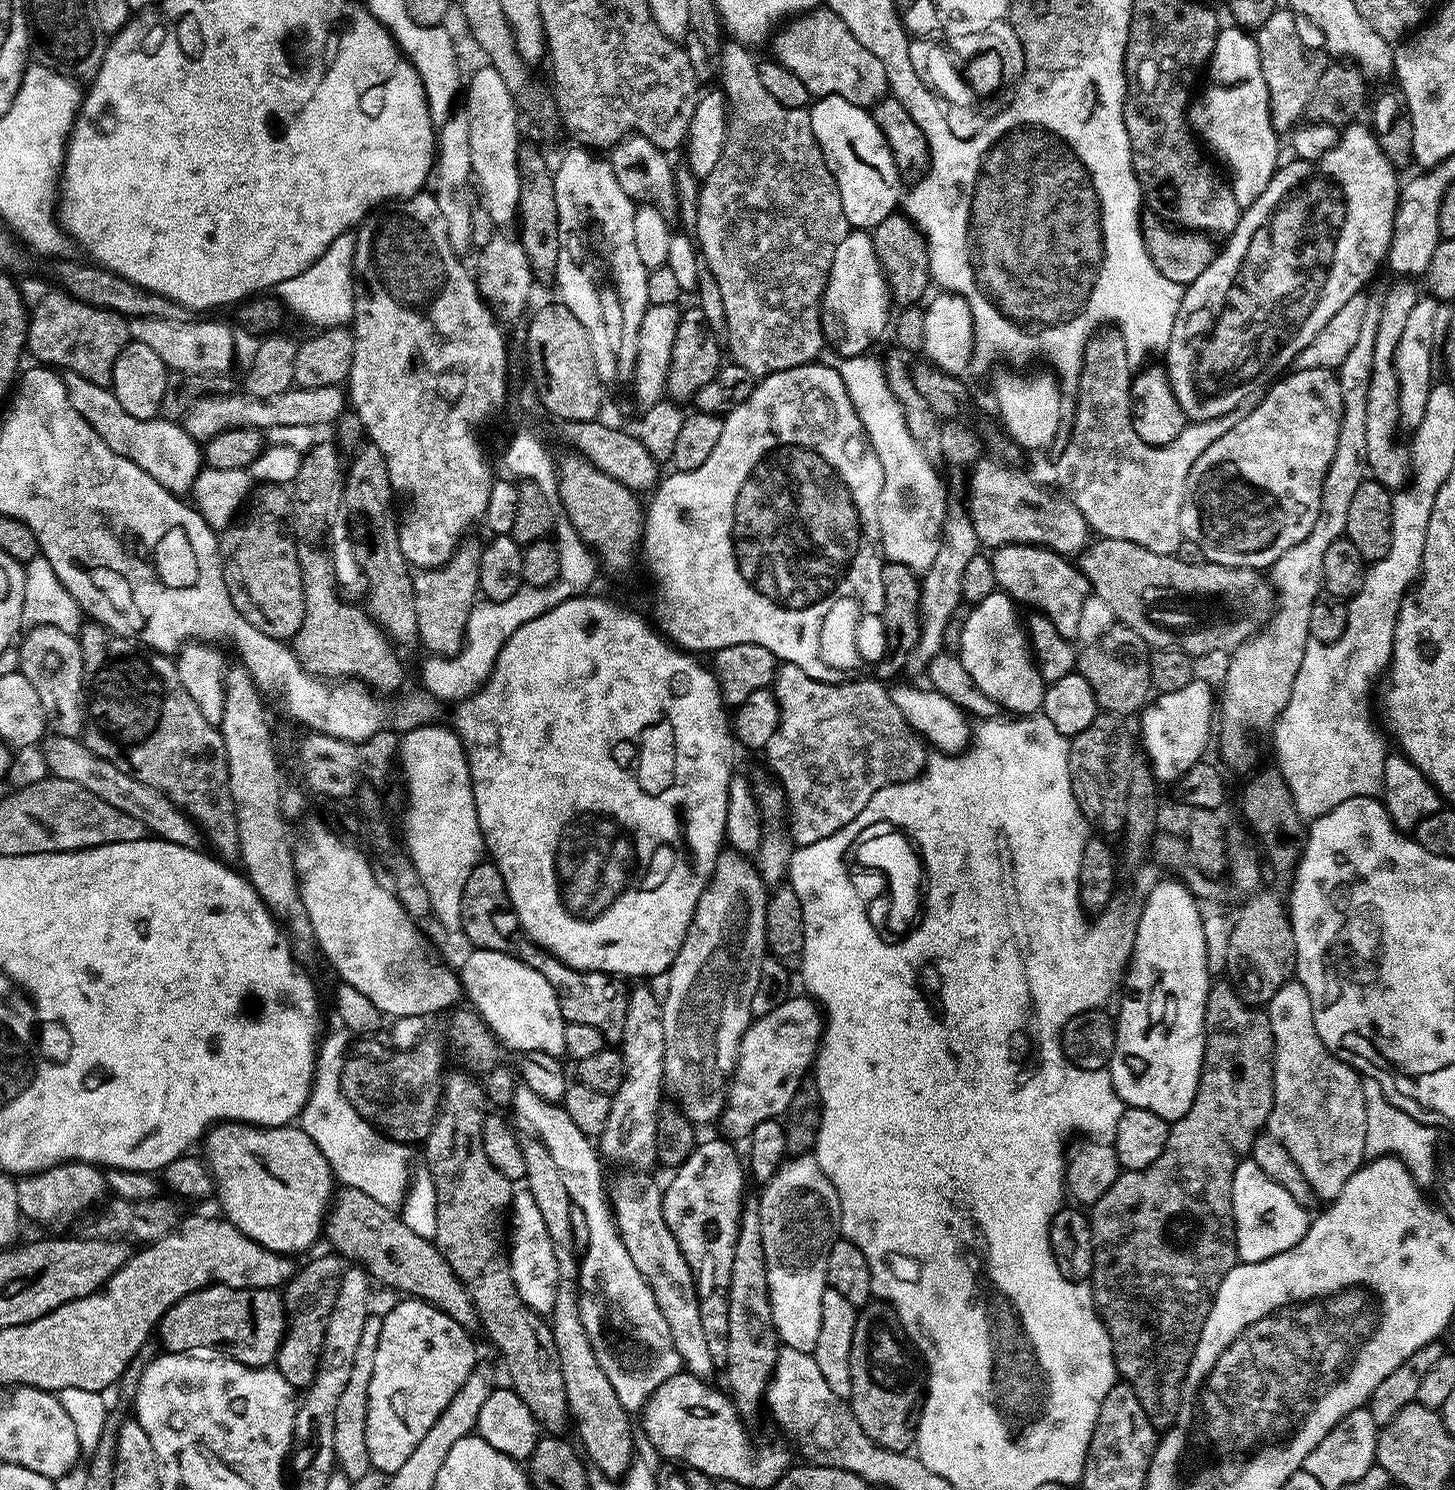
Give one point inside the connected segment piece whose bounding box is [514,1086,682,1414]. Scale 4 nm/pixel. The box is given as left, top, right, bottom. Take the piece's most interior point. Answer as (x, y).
(611, 1288)

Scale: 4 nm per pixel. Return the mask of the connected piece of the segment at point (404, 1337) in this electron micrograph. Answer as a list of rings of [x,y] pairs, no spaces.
[[[404,1298],[388,1313],[382,1316],[382,1334],[378,1334],[378,1354],[374,1354],[374,1374],[370,1378],[370,1394],[366,1416],[366,1450],[368,1462],[373,1469],[383,1474],[391,1474],[398,1466],[406,1463],[406,1458],[414,1454],[418,1442],[438,1418],[450,1406],[450,1402],[462,1390],[466,1378],[474,1374],[476,1364],[476,1344],[470,1332],[447,1316],[435,1304],[417,1298]]]

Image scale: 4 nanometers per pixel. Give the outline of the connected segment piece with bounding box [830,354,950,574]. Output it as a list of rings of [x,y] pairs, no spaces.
[[[872,354],[862,356],[833,355],[830,363],[838,374],[842,374],[842,382],[846,382],[846,392],[850,394],[850,402],[854,402],[854,410],[858,410],[858,418],[866,430],[868,440],[872,443],[874,454],[878,454],[878,462],[882,462],[884,485],[880,499],[880,546],[885,561],[902,566],[910,566],[917,574],[924,574],[935,555],[938,554],[943,534],[944,517],[948,512],[950,498],[944,493],[939,474],[935,472],[937,465],[928,459],[924,451],[914,442],[906,424],[904,411],[890,392],[890,386],[884,373],[884,365]]]

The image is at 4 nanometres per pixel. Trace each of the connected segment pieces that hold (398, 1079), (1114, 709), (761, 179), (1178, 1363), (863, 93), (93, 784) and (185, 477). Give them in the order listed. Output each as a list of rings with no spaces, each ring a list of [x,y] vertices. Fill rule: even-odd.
[[[420,1043],[411,1052],[393,1051],[393,1056],[385,1060],[353,1055],[345,1060],[342,1070],[340,1089],[346,1094],[346,1102],[387,1139],[405,1146],[427,1141],[442,1103],[446,1079],[444,1056],[438,1045],[428,1043]]]
[[[1117,626],[1106,634],[1102,634],[1102,638],[1098,638],[1098,642],[1083,645],[1078,656],[1078,671],[1086,678],[1086,682],[1090,682],[1097,705],[1105,713],[1128,718],[1131,712],[1133,714],[1139,713],[1149,703],[1148,692],[1153,691],[1152,675],[1150,674],[1150,648],[1134,630]]]
[[[728,42],[728,45],[718,56],[718,80],[722,85],[724,99],[728,102],[728,133],[722,146],[722,158],[718,158],[718,166],[709,176],[703,177],[700,186],[700,201],[698,202],[698,222],[694,229],[694,240],[698,245],[699,255],[703,263],[714,274],[719,289],[726,316],[726,348],[732,351],[731,359],[738,366],[745,367],[755,378],[769,376],[771,372],[781,372],[797,368],[803,364],[813,363],[816,356],[826,348],[824,327],[820,324],[820,302],[824,299],[824,288],[828,285],[830,266],[834,262],[834,250],[842,243],[842,238],[850,231],[846,214],[842,210],[842,198],[838,194],[838,186],[830,174],[824,161],[822,150],[814,138],[814,130],[810,126],[808,108],[787,108],[778,102],[762,86],[762,78],[758,78],[758,60],[751,56],[749,49],[743,44]]]
[[[1213,983],[1208,990],[1208,1001],[1206,1002],[1206,1014],[1204,1015],[1204,1071],[1200,1073],[1200,1081],[1196,1087],[1194,1100],[1190,1102],[1190,1110],[1182,1114],[1182,1118],[1171,1121],[1166,1138],[1166,1146],[1162,1146],[1162,1154],[1150,1162],[1142,1170],[1121,1171],[1120,1176],[1098,1198],[1098,1202],[1091,1205],[1090,1220],[1092,1223],[1092,1275],[1090,1277],[1090,1287],[1092,1290],[1092,1301],[1096,1304],[1095,1315],[1102,1318],[1104,1328],[1108,1336],[1112,1339],[1112,1356],[1116,1360],[1116,1371],[1122,1377],[1123,1383],[1128,1384],[1138,1394],[1142,1402],[1142,1410],[1146,1410],[1146,1418],[1158,1430],[1166,1430],[1176,1421],[1176,1415],[1180,1409],[1180,1390],[1184,1383],[1184,1376],[1188,1373],[1188,1366],[1192,1361],[1192,1355],[1196,1349],[1198,1338],[1202,1334],[1202,1326],[1212,1309],[1212,1303],[1216,1297],[1218,1286],[1222,1278],[1230,1269],[1238,1263],[1236,1255],[1236,1219],[1232,1217],[1232,1183],[1234,1182],[1234,1170],[1251,1153],[1254,1138],[1265,1131],[1270,1110],[1274,1102],[1274,1062],[1272,1055],[1276,1052],[1274,1046],[1274,1034],[1270,1026],[1270,1018],[1263,1007],[1247,1004],[1246,1001],[1237,994],[1236,989],[1231,983]],[[1133,1212],[1136,1216],[1144,1216],[1144,1220],[1128,1220],[1128,1215]]]
[[[827,6],[791,17],[771,37],[771,48],[773,52],[771,55],[776,63],[790,70],[790,74],[796,75],[802,81],[802,86],[806,86],[809,97],[841,96],[846,98],[846,102],[854,102],[854,106],[871,109],[889,95],[886,69],[883,68],[882,62],[878,62],[878,58],[874,58],[874,54],[870,54],[870,50],[866,50],[866,46],[862,46],[858,38],[854,38],[854,34],[850,34],[850,26],[846,26],[846,22],[842,22],[842,18],[838,18],[838,14],[834,14]]]
[[[55,734],[47,737],[42,751],[48,771],[53,776],[62,778],[66,782],[78,782],[78,786],[86,786],[90,794],[98,794],[102,802],[110,802],[110,806],[117,808],[122,814],[130,814],[130,818],[138,818],[142,826],[155,839],[174,842],[178,846],[199,849],[202,844],[202,833],[196,823],[187,816],[166,794],[154,790],[154,786],[146,786],[146,782],[138,782],[128,772],[123,772],[118,766],[106,762],[98,754],[94,754],[91,748],[87,748],[83,739],[75,736],[57,736]]]
[[[64,372],[63,377],[74,410],[78,410],[78,414],[90,422],[90,426],[102,438],[102,442],[110,446],[110,450],[122,454],[122,458],[130,458],[134,466],[142,466],[142,470],[146,470],[146,474],[150,474],[150,478],[154,478],[154,482],[166,490],[179,496],[191,493],[192,483],[196,481],[202,467],[202,448],[184,427],[163,418],[134,418],[122,410],[111,387],[103,388],[73,372]]]

